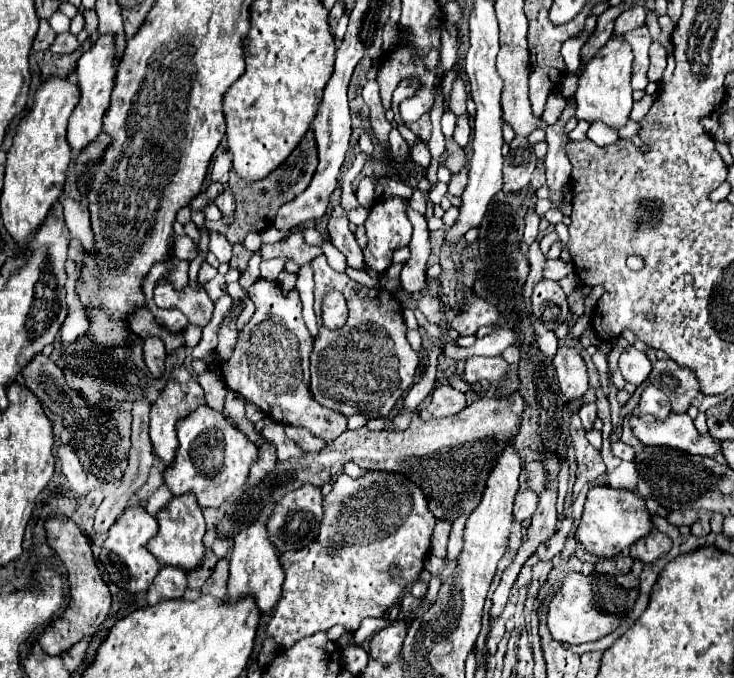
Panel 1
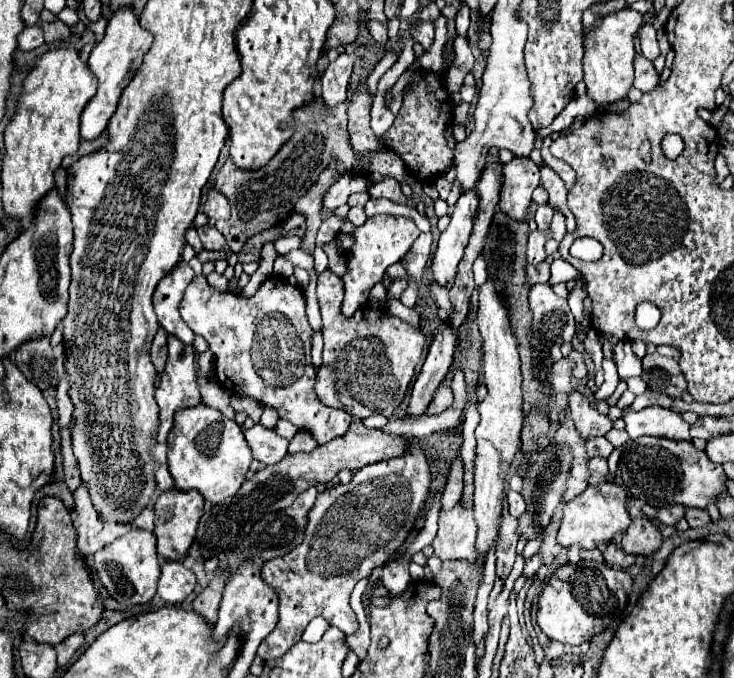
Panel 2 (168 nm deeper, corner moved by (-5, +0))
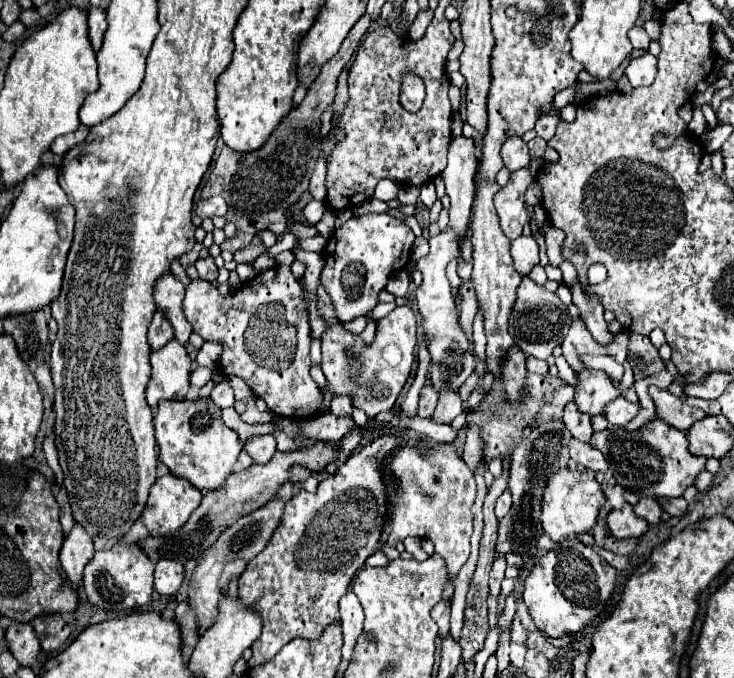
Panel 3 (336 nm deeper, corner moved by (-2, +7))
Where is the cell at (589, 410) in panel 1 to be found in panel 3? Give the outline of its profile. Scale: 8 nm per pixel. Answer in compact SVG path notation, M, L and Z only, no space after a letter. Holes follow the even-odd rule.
M571 439L569 447L571 447L569 453L571 453L573 465L583 465L591 471L607 471L607 463L605 463L603 453L593 449L589 443L581 443L577 439Z

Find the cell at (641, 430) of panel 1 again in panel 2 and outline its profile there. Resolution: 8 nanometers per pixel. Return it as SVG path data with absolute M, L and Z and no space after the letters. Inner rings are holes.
M650 406L640 412L628 412L624 416L624 422L626 422L626 432L630 434L632 440L640 436L662 436L668 440L692 442L690 424L682 418L682 414L670 408Z

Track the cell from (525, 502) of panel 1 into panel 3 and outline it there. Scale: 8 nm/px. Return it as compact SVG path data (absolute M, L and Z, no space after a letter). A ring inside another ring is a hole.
M509 489L497 499L497 503L495 503L495 515L497 515L497 519L501 519L501 517L505 517L507 513L509 513L509 509L511 509L511 493L509 493Z

